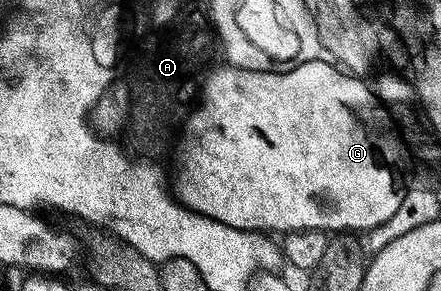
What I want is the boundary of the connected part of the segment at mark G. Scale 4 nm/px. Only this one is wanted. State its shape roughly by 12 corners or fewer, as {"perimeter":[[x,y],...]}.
{"perimeter":[[330,60],[216,68],[177,197],[234,229],[370,231],[405,145]]}

